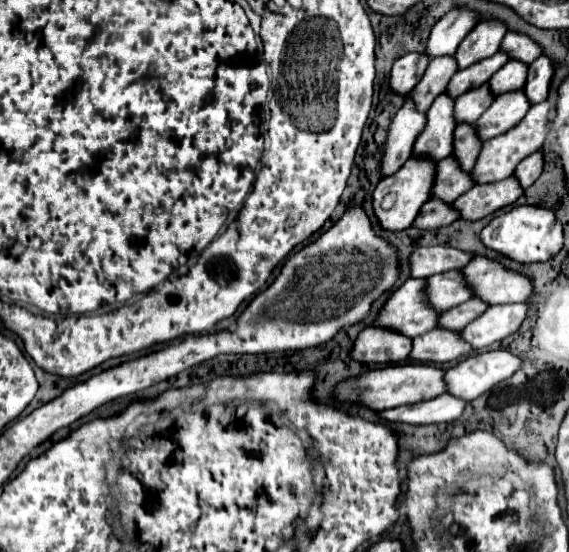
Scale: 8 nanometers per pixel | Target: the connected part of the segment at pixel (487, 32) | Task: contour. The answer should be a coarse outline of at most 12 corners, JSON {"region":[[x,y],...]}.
{"region":[[498,20],[478,22],[454,52],[458,70],[496,54],[506,34]]}

